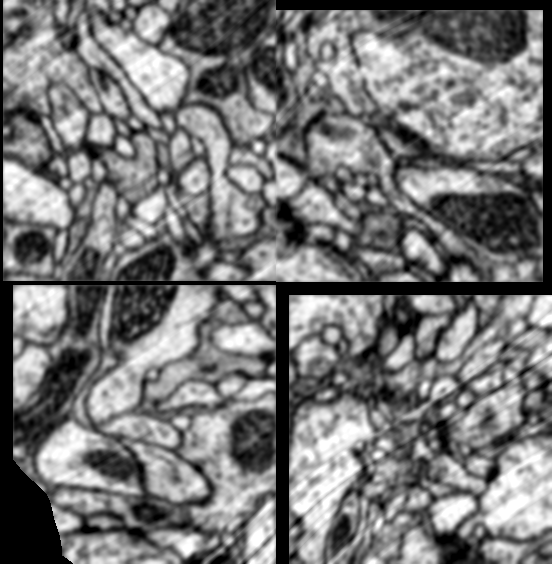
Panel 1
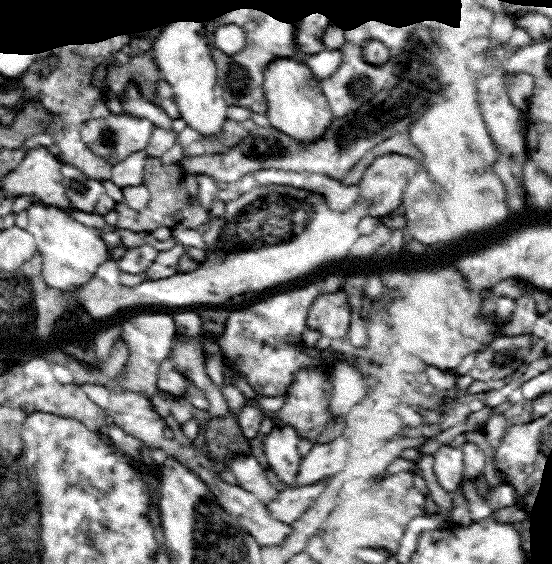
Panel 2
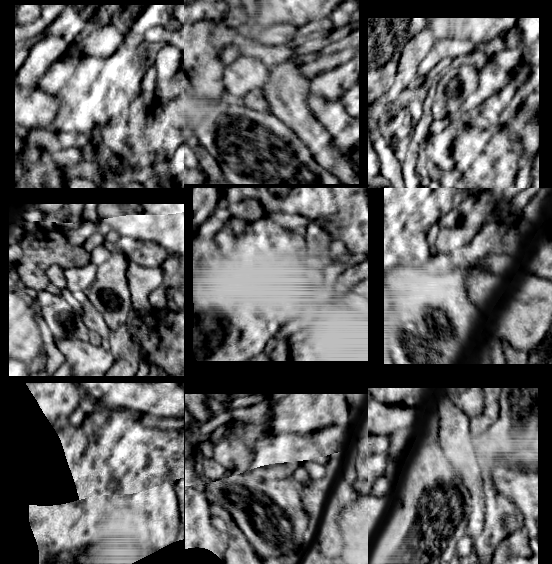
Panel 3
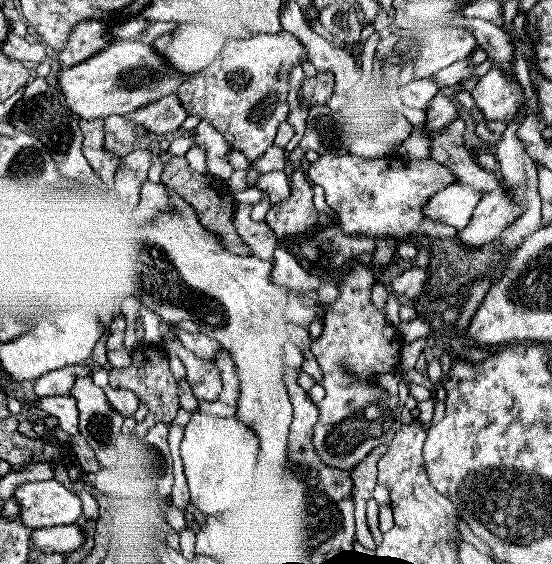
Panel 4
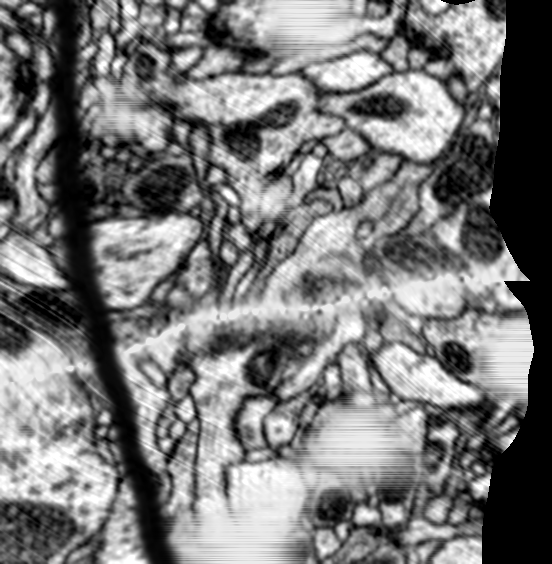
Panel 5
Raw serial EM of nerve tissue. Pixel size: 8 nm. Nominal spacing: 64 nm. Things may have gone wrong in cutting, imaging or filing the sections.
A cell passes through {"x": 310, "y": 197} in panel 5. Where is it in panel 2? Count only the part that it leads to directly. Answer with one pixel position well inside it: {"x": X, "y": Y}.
{"x": 275, "y": 241}

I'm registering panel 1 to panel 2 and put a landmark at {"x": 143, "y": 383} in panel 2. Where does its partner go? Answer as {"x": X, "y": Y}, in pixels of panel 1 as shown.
{"x": 329, "y": 157}

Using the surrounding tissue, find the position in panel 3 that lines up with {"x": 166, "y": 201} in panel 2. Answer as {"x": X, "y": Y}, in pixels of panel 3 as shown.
{"x": 47, "y": 247}

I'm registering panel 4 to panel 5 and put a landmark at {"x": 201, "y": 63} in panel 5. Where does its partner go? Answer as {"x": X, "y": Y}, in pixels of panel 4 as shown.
{"x": 294, "y": 20}

